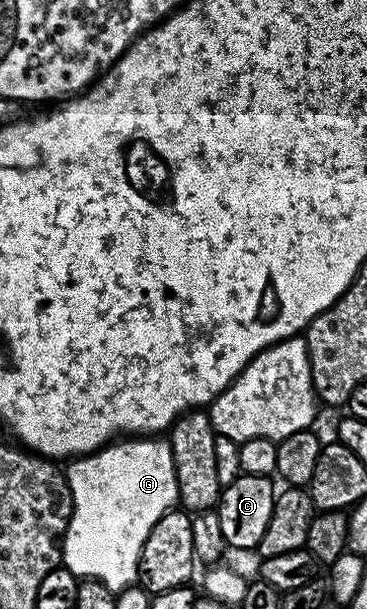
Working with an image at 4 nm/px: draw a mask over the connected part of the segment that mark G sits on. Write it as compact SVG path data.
M126 437L92 455L75 458L72 466L74 471L67 470L66 479L74 494L74 512L62 536L61 566L83 580L97 580L113 593L135 586L140 579L142 550L148 533L179 502L178 478L169 442L162 437Z

